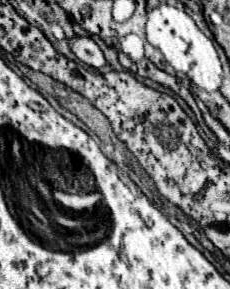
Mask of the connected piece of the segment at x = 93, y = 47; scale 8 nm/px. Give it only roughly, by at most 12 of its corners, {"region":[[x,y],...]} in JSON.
{"region":[[89,36],[75,38],[71,50],[81,62],[105,66],[101,48]]}

